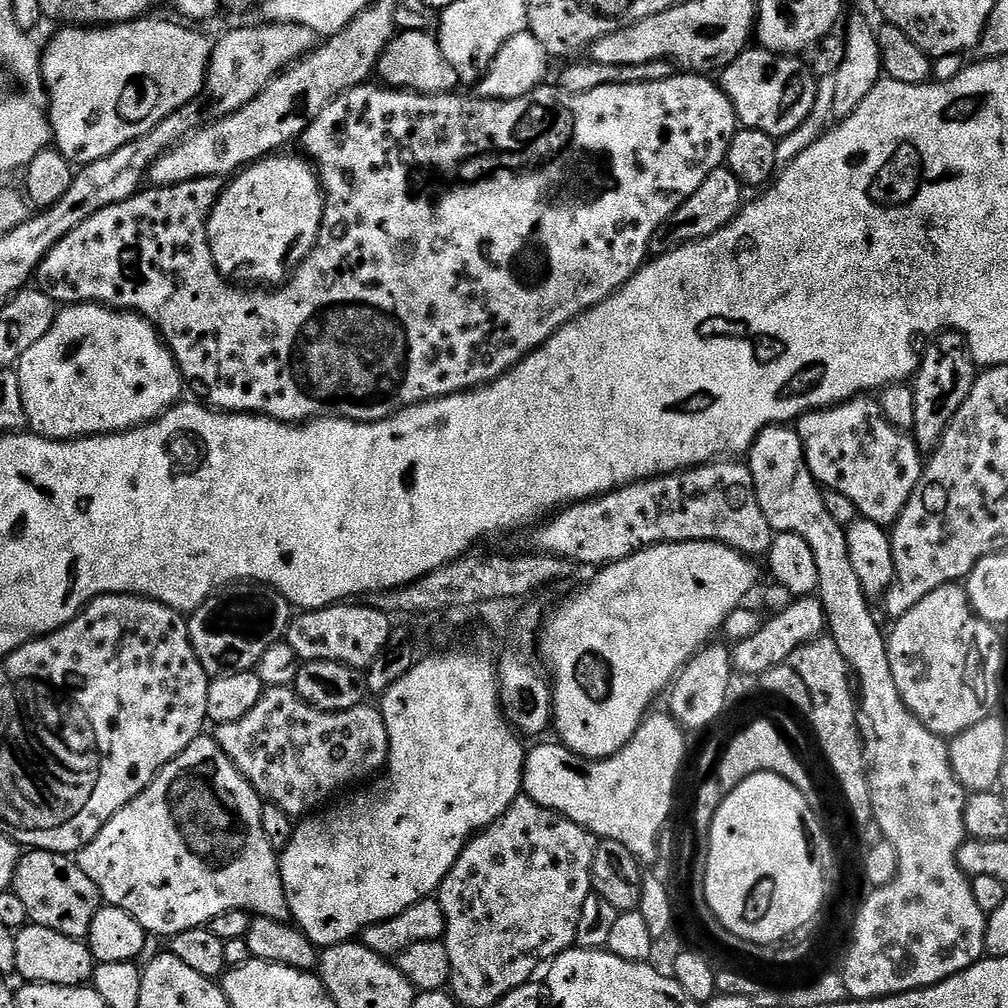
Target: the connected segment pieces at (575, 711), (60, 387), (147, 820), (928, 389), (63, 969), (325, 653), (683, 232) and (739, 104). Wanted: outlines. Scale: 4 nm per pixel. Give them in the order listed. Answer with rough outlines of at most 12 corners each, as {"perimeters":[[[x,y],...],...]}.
{"perimeters":[[[709,540],[593,571],[543,617],[552,723],[575,756],[652,699],[760,580]],[[61,307],[15,371],[51,440],[157,420],[186,388],[137,312]],[[202,734],[78,863],[153,937],[288,922],[261,796]],[[962,332],[923,349],[910,387],[921,453],[942,442],[978,375]],[[27,923],[15,933],[15,975],[29,984],[93,979],[84,940]],[[360,602],[308,610],[288,629],[302,662],[367,670],[394,631]],[[727,166],[652,235],[651,255],[722,230],[744,207]],[[752,46],[718,83],[743,127],[779,138],[810,118],[818,80]]]}

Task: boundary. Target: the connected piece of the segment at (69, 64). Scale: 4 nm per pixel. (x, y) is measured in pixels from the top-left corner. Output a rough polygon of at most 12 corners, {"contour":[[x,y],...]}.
{"contour":[[153,18],[64,26],[42,52],[73,166],[202,90],[212,44]]}

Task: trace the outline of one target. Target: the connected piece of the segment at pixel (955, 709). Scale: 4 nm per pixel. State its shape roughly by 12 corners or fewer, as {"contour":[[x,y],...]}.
{"contour":[[959,583],[886,636],[890,674],[951,738],[1000,700],[999,631]]}

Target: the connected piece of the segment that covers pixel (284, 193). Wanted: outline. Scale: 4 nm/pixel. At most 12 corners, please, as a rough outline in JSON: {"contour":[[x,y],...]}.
{"contour":[[303,155],[227,181],[208,219],[218,270],[280,286],[310,254],[324,190]]}

